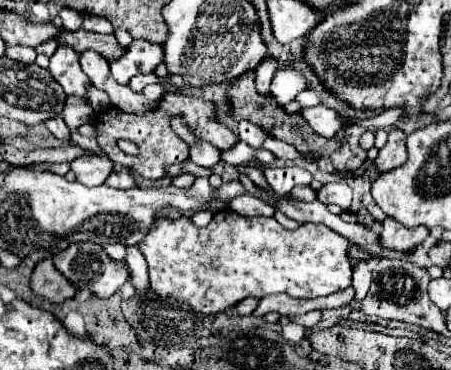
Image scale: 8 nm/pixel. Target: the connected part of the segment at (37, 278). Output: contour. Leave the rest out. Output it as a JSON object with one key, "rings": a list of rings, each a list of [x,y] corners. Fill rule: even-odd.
{"rings":[[[45,259],[37,263],[31,275],[31,291],[51,303],[63,303],[65,299],[71,299],[75,295],[75,287],[71,287],[63,275],[55,269],[51,259]]]}

